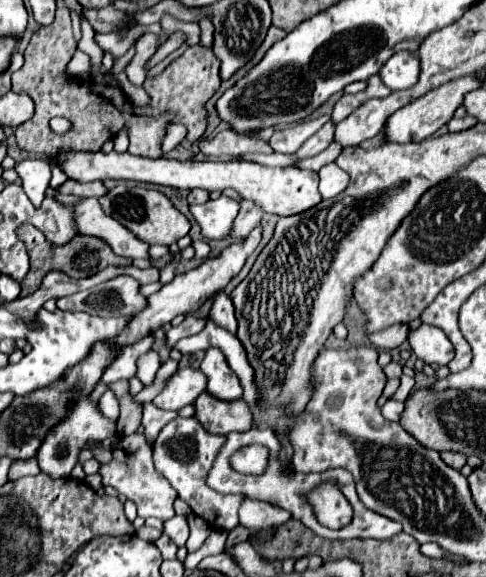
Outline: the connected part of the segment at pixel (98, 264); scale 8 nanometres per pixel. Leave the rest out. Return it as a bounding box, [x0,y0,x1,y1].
[18,225,132,295]

